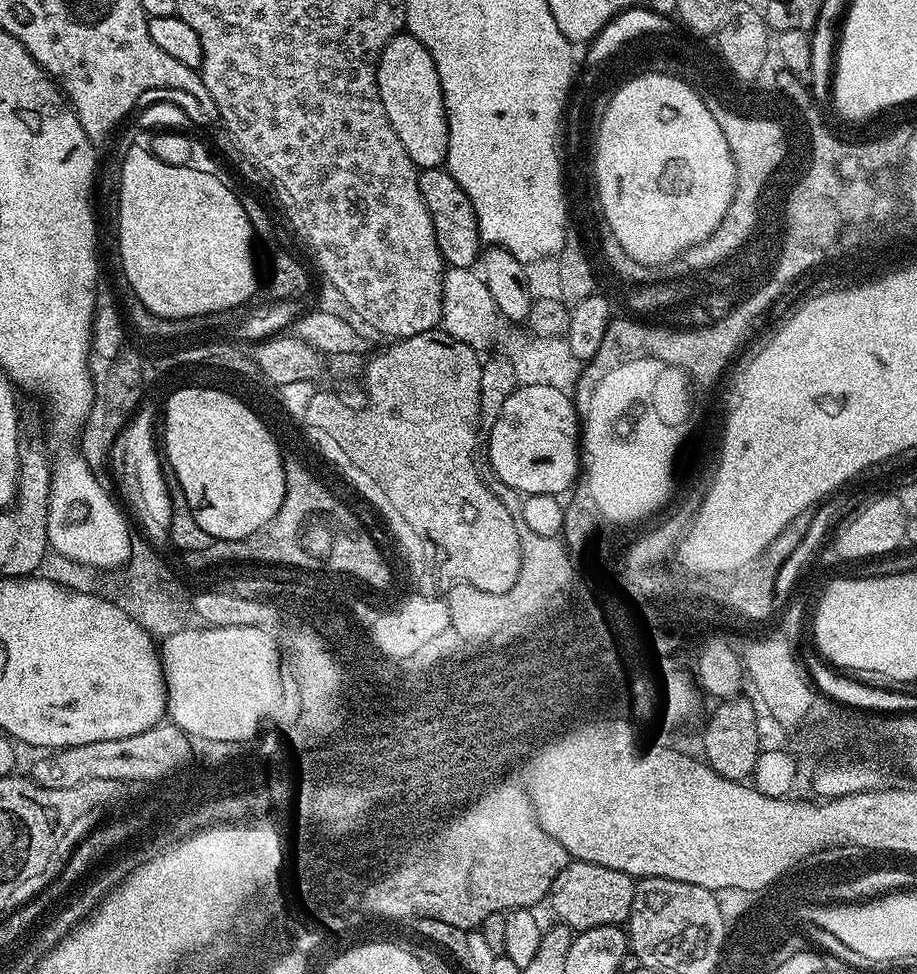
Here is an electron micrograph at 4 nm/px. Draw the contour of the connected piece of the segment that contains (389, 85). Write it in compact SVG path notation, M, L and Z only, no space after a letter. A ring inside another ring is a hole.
M407 34L390 38L376 67L376 81L382 106L386 106L386 118L390 118L394 134L406 146L406 154L410 154L417 169L441 167L448 159L448 115L430 50Z

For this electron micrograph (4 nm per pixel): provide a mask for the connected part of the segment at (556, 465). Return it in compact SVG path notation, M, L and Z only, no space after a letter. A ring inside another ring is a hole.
M550 385L517 386L494 422L486 452L494 474L524 496L567 493L577 480L581 457L581 425L573 397Z

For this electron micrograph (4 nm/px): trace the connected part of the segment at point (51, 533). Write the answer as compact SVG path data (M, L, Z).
M76 450L56 456L51 461L51 474L46 522L49 549L76 564L85 564L88 568L123 569L133 555L132 532L128 529L129 517L124 517L120 513L121 505L112 501L113 493L108 493L100 485L96 477L99 475Z

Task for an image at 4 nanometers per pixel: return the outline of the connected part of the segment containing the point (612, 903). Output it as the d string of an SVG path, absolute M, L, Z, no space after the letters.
M572 860L552 883L552 912L556 915L555 919L571 928L573 933L585 932L594 926L623 925L630 914L636 886L637 881L622 874L622 870L610 870L610 866Z

